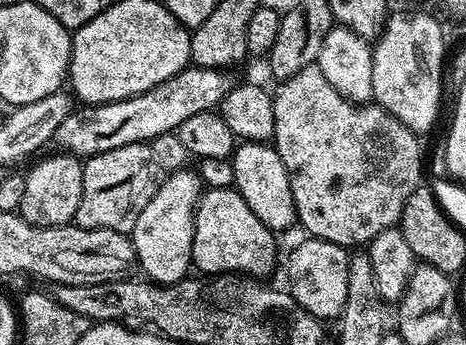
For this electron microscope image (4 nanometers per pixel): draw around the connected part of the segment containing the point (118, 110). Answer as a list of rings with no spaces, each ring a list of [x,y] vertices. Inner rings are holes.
[[[191,64],[143,94],[99,106],[83,105],[78,108],[82,110],[63,113],[54,128],[52,142],[58,145],[55,147],[59,151],[75,156],[108,152],[133,142],[149,143],[151,138],[161,134],[175,133],[184,120],[189,120],[199,112],[217,111],[224,96],[228,96],[228,92],[236,85],[236,78],[230,74],[233,73],[225,69],[213,70]]]

